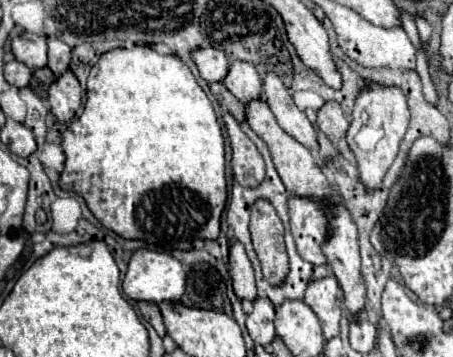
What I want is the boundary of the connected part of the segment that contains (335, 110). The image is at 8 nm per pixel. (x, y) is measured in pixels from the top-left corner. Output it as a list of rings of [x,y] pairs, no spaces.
[[[327,102],[323,104],[323,108],[317,114],[317,124],[319,130],[333,142],[333,146],[339,150],[341,156],[345,156],[351,164],[355,164],[355,156],[349,150],[347,142],[345,142],[345,134],[349,128],[349,122],[341,110],[341,106],[337,102]]]

